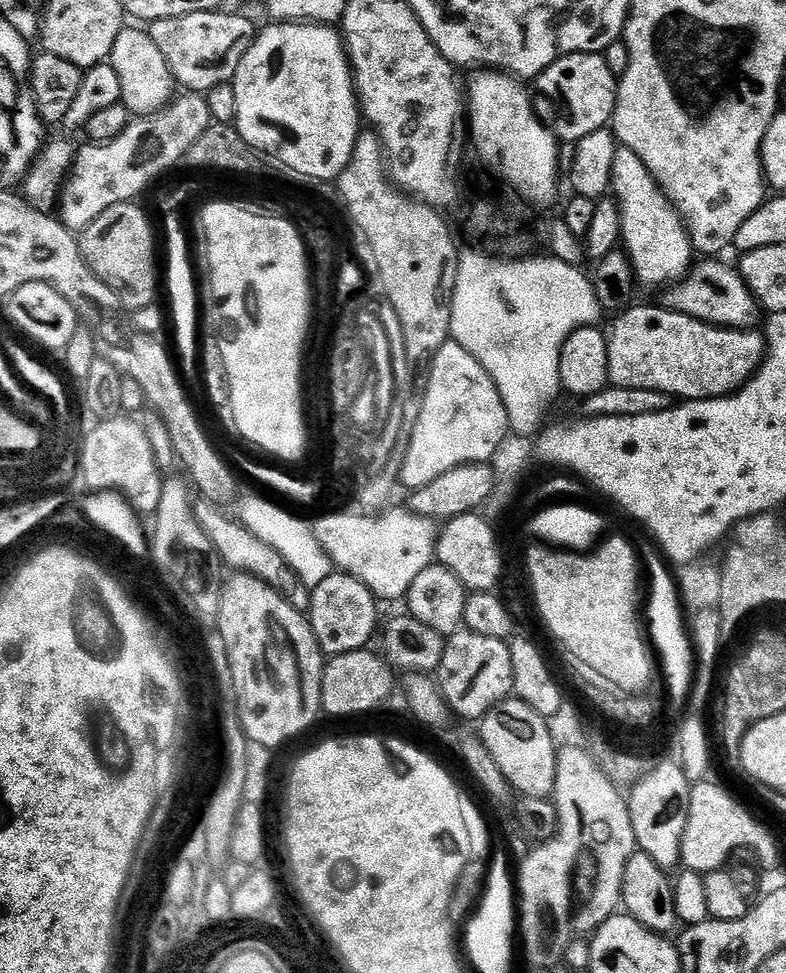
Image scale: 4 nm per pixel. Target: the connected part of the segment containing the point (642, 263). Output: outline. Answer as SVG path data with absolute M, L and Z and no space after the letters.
M617 147L614 154L611 195L620 207L620 235L623 251L628 253L628 261L641 285L666 284L672 286L684 280L693 267L692 238L679 209L672 203L659 181L634 154L634 150Z

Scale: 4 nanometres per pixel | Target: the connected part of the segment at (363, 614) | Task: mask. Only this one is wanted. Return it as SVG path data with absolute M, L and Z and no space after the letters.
M343 574L325 575L323 579L315 585L316 588L310 592L310 603L306 608L306 615L308 623L312 626L312 633L316 635L316 641L320 647L320 651L324 653L325 657L331 658L333 656L341 656L347 652L359 652L367 649L368 644L373 643L374 637L378 632L378 620L376 624L376 607L378 601L372 595L372 591L358 578L353 576L345 576Z

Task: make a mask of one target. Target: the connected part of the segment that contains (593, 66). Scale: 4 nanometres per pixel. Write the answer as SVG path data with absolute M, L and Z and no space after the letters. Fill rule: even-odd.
M571 52L569 56L560 56L535 77L534 84L546 99L552 100L550 104L553 109L562 108L554 110L554 132L561 141L575 142L598 128L608 128L611 125L616 109L618 78L610 66L606 66L601 53ZM564 108L570 112L570 118Z

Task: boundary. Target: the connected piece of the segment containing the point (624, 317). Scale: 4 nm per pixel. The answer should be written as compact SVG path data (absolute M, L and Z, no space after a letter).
M625 308L615 317L608 337L608 379L617 388L662 392L669 398L710 400L735 391L759 367L762 359L762 336L743 327L719 327L697 320L671 308Z

